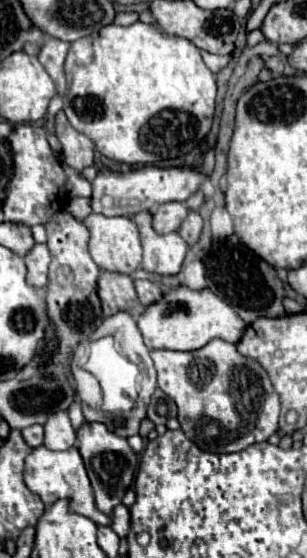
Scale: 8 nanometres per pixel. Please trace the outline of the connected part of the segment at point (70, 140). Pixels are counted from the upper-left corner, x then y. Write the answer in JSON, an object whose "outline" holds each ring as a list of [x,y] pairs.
{"outline":[[[57,112],[55,116],[55,136],[63,148],[63,162],[77,172],[81,172],[87,166],[93,166],[93,142],[85,136],[79,134],[69,120],[65,118],[63,112]]]}

